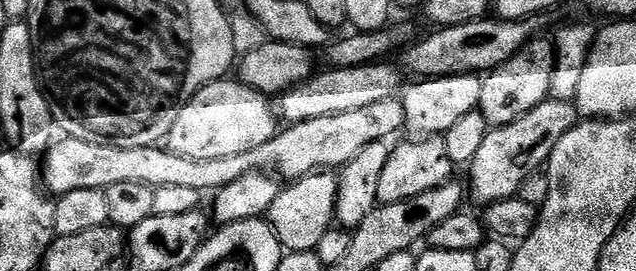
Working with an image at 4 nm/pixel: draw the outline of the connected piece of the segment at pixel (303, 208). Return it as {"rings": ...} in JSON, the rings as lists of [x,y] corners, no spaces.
{"rings":[[[320,171],[309,177],[290,182],[277,195],[269,214],[269,220],[277,239],[289,253],[314,251],[321,243],[321,235],[333,227],[338,180],[330,172]]]}

